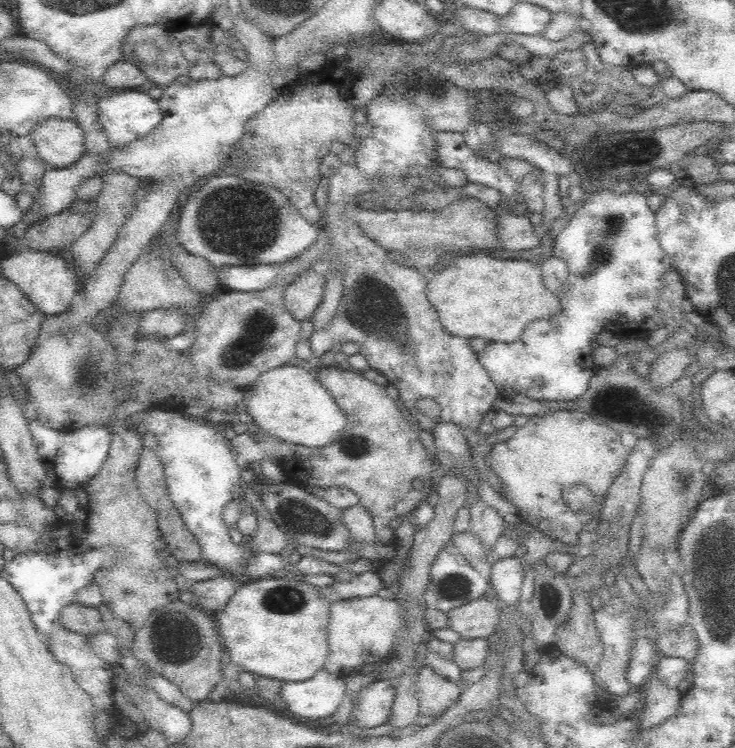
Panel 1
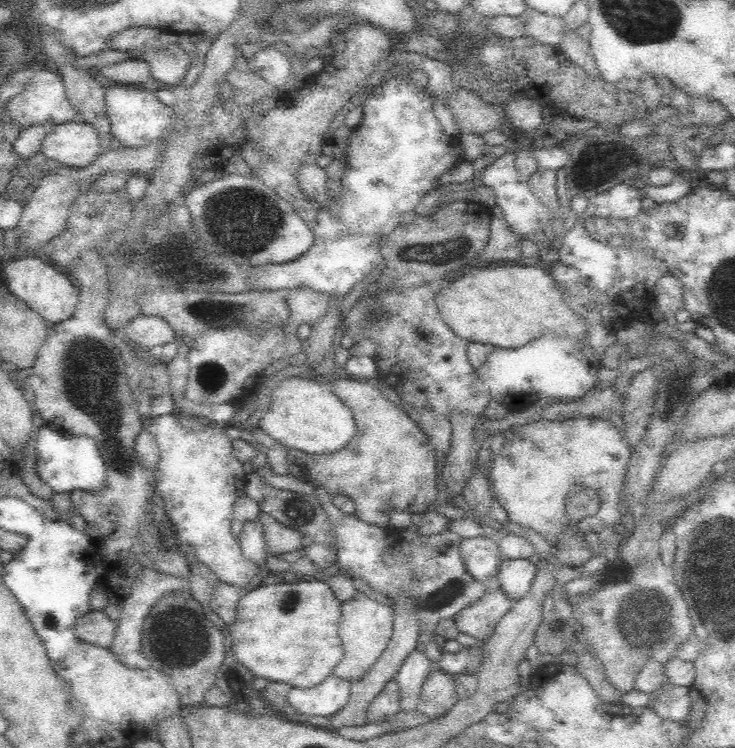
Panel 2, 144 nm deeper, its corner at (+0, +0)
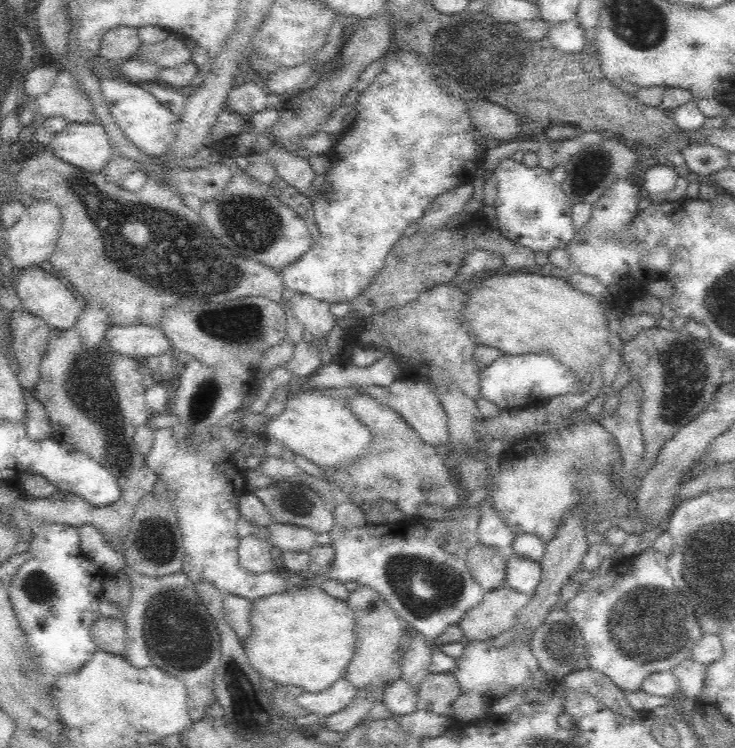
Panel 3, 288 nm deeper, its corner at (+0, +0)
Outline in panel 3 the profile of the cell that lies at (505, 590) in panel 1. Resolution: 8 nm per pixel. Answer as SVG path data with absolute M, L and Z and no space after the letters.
M520 556L508 560L506 586L510 586L514 592L532 596L540 584L540 578L542 578L542 568L538 562Z

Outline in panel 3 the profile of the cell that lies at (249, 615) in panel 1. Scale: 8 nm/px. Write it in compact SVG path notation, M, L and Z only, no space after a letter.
M292 588L282 594L270 594L252 600L250 634L244 642L244 652L248 656L250 666L262 678L316 694L330 688L330 684L334 684L342 676L350 660L354 660L356 646L358 646L358 636L354 634L354 626L356 626L354 612L350 612L346 600L338 600L320 588Z

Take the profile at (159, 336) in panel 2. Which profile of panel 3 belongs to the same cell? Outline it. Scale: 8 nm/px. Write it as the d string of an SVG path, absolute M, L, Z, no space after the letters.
M112 326L106 332L106 340L112 350L146 362L148 356L170 354L172 342L160 326Z

